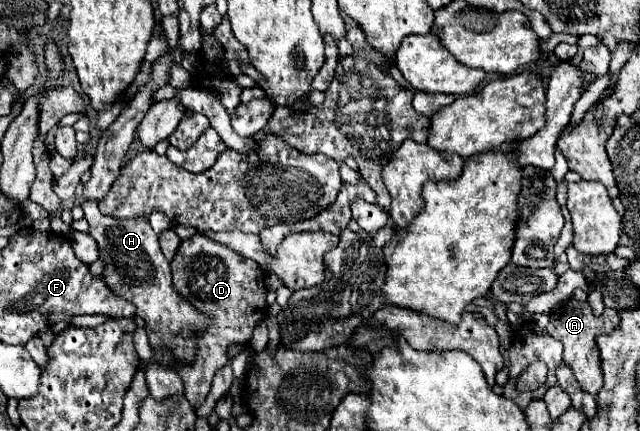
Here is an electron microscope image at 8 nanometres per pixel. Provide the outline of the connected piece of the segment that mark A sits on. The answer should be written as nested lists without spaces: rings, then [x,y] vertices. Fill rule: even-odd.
[[[575,298],[559,304],[551,314],[551,320],[547,324],[547,332],[557,338],[565,352],[563,352],[563,360],[573,368],[575,376],[577,376],[577,382],[581,384],[581,388],[589,394],[597,394],[601,390],[601,384],[603,384],[603,372],[601,372],[601,362],[599,356],[599,350],[597,344],[595,344],[595,336],[597,334],[609,334],[613,332],[613,328],[617,326],[619,318],[617,318],[617,310],[611,310],[611,308],[605,308],[603,316],[595,316],[591,312],[591,306],[587,302],[579,302]]]

